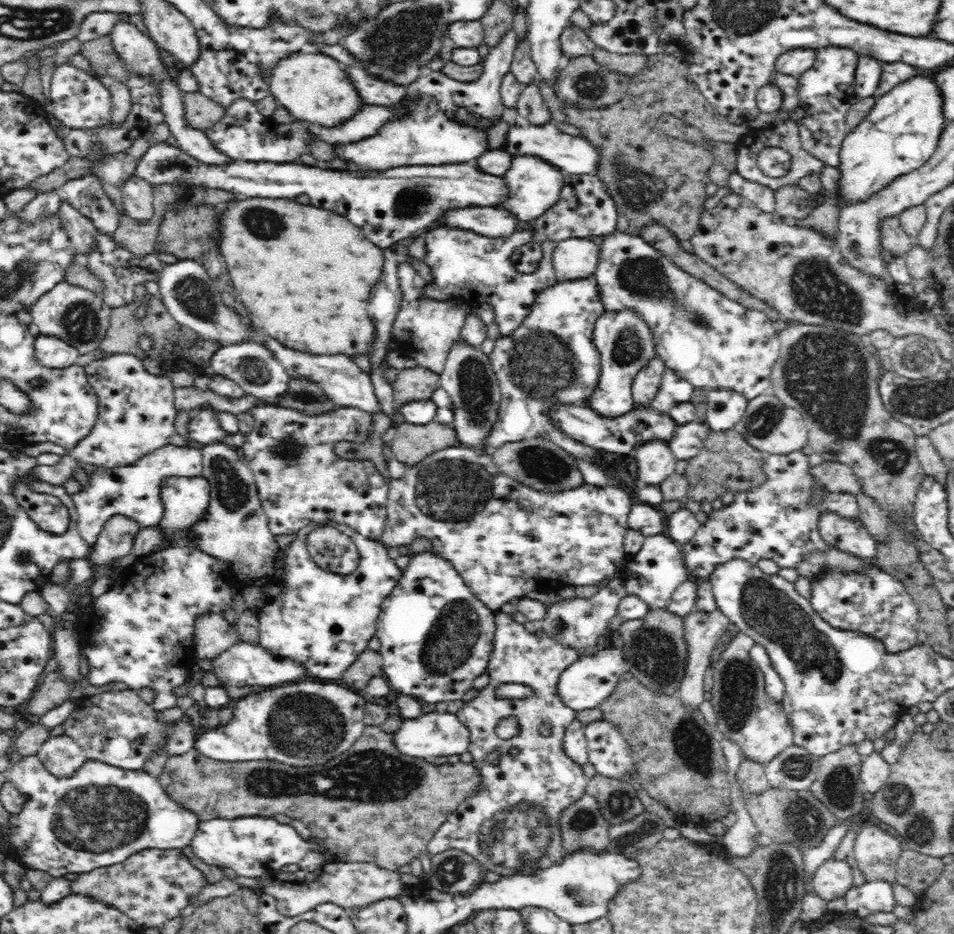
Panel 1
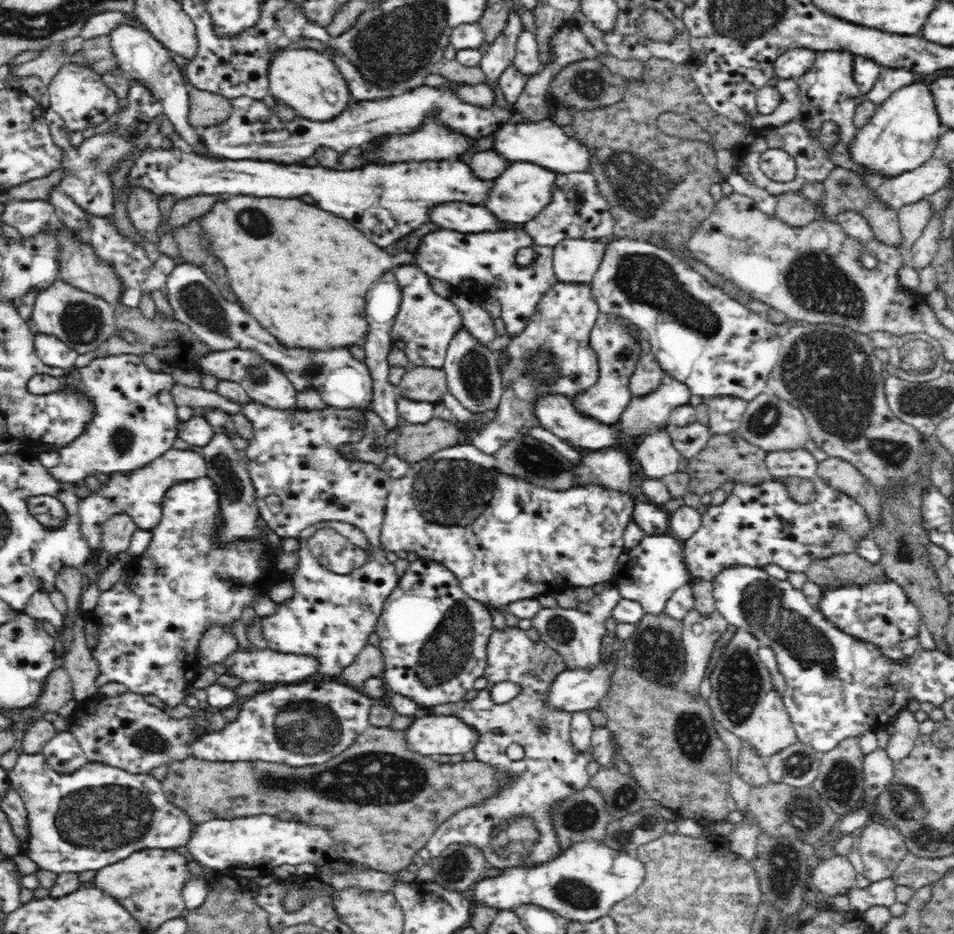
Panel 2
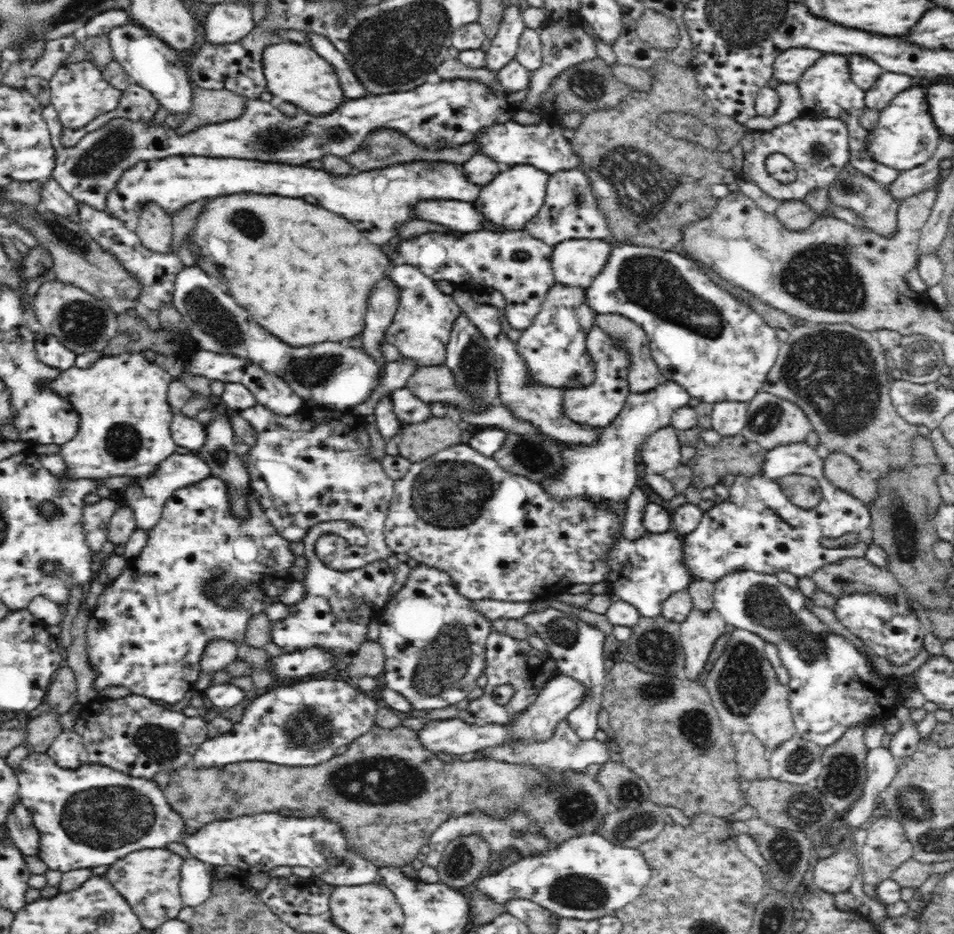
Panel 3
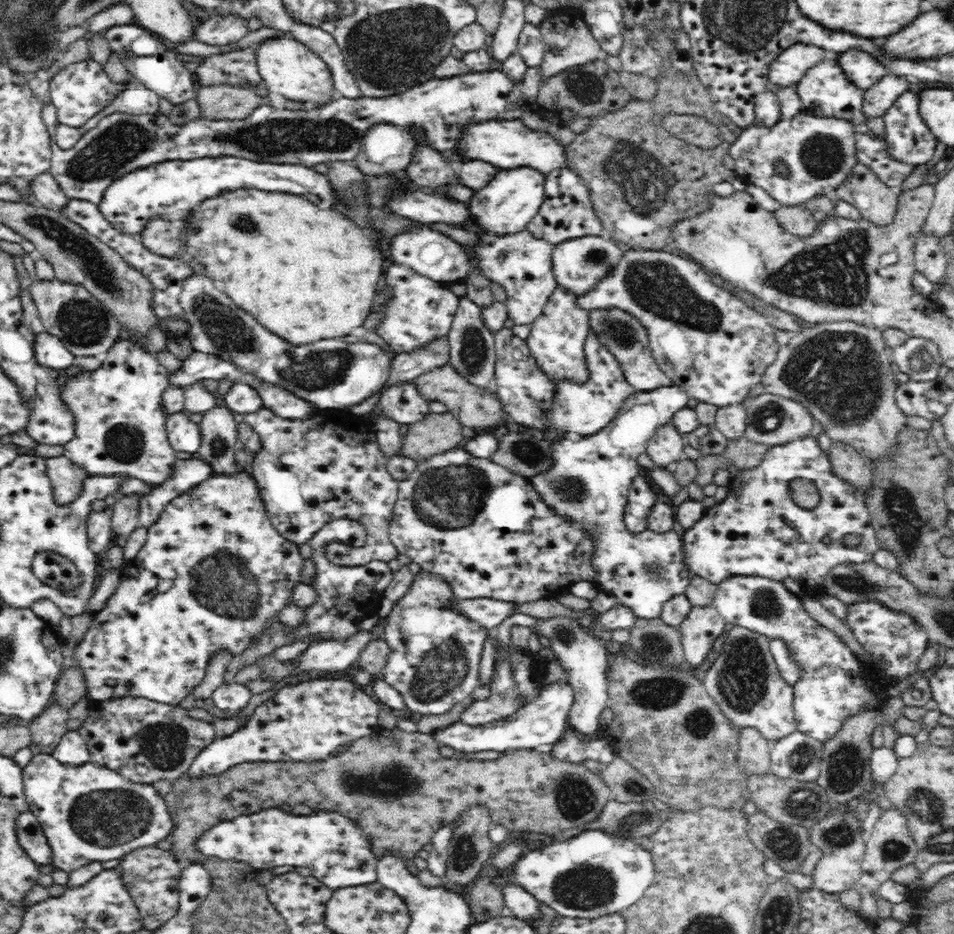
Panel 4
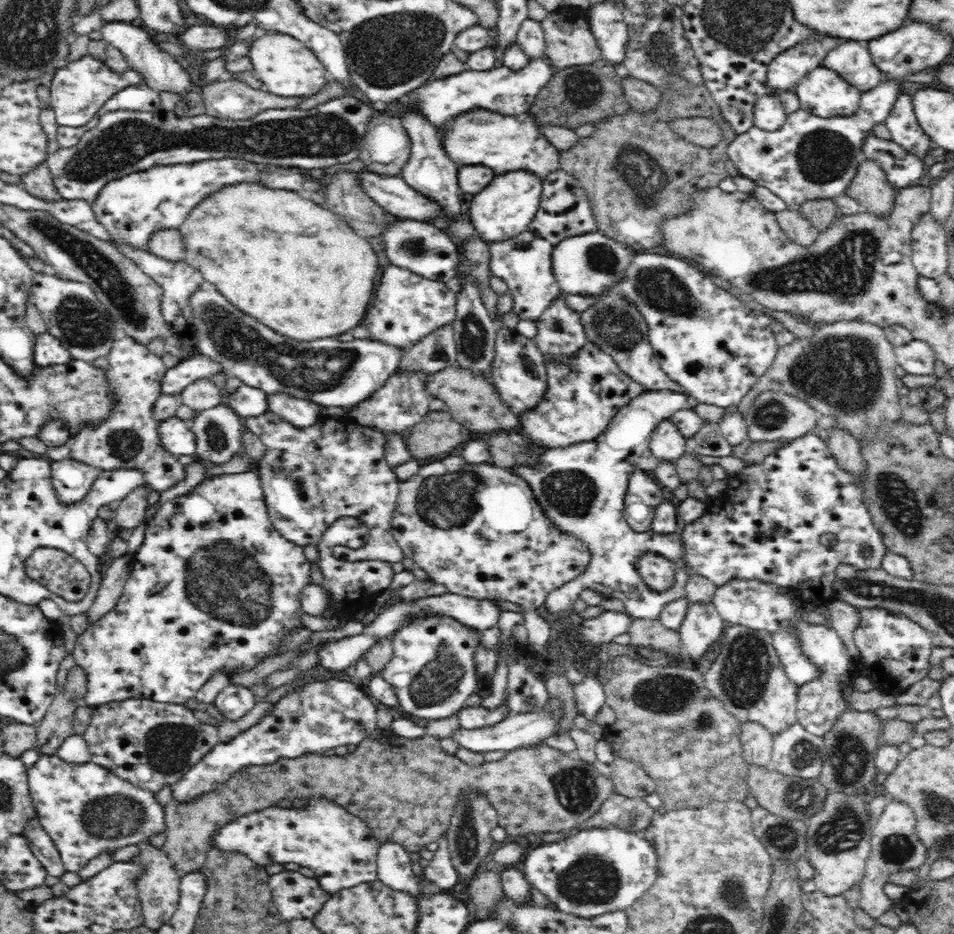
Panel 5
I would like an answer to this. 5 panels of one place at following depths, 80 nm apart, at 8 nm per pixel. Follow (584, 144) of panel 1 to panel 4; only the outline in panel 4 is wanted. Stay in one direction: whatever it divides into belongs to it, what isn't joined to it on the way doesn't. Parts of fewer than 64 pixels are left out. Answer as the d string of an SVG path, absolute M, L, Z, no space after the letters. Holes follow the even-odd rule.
M490 119L478 122L466 122L461 126L459 137L455 145L448 150L450 153L457 153L461 162L465 161L480 161L487 162L492 165L494 169L500 171L512 170L522 166L529 169L537 170L543 175L548 174L555 168L562 168L565 166L565 153L563 152L564 146L560 146L556 140L548 136L545 132L538 132L532 127L529 127L520 119Z

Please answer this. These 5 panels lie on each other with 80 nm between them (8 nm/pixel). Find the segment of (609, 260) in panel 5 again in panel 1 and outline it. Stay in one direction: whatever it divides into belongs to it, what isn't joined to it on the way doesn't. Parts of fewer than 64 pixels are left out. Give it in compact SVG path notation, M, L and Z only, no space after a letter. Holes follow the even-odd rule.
M568 238L558 243L552 258L557 283L591 278L600 256L601 246L595 239Z

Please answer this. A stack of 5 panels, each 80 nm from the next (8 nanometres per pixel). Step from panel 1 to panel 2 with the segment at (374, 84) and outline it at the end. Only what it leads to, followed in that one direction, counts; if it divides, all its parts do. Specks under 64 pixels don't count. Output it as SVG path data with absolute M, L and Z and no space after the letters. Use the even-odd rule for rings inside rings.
M326 52L325 54L337 66L338 72L344 79L349 95L353 100L379 99L392 95L392 90L380 90L366 82L357 68L343 55L338 56L336 52Z

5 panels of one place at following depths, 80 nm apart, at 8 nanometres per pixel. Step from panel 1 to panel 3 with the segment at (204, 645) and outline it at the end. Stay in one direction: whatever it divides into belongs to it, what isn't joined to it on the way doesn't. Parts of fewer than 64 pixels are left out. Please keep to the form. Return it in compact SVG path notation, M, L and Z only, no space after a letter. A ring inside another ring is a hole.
M216 640L212 642L206 652L204 652L204 658L201 661L201 674L198 682L194 683L193 688L196 689L199 694L214 686L214 674L224 670L228 664L232 664L237 659L236 652L238 652L237 646L231 644L231 642L224 642Z

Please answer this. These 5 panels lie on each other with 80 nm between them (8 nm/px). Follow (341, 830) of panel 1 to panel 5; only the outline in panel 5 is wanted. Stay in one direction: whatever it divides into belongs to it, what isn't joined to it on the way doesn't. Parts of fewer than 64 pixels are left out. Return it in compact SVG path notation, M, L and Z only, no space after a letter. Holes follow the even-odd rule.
M394 736L396 742L388 740L370 740L355 747L354 752L344 756L323 756L323 754L308 754L292 760L281 760L273 766L249 767L232 776L226 785L218 791L203 797L194 805L178 805L170 800L164 809L166 842L160 848L168 861L174 866L174 871L180 877L199 872L207 862L208 851L216 832L234 821L236 818L255 813L259 810L275 806L280 800L308 798L328 798L335 804L348 809L348 812L363 818L374 830L374 836L380 844L384 841L398 841L410 852L418 852L445 836L450 822L450 815L456 806L458 794L472 786L489 797L496 813L499 825L510 836L527 835L530 832L546 833L570 830L584 824L604 800L616 790L607 770L599 764L584 762L575 753L564 753L556 748L550 748L545 743L534 744L532 747L512 750L496 763L485 762L480 766L469 766L455 755L446 754L439 740L430 736L420 739L406 739Z

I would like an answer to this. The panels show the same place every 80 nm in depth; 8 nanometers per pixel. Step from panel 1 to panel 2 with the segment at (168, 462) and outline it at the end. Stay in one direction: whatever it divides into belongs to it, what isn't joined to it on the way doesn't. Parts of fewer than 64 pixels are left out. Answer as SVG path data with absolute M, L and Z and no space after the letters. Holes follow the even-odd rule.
M190 449L168 450L163 457L151 462L140 470L131 473L110 473L108 482L101 484L99 490L91 492L90 496L83 498L79 504L79 517L82 535L94 552L100 553L102 544L103 527L113 514L128 513L138 529L152 531L159 523L162 516L164 494L180 484L190 482L196 478L206 477L207 462L196 451Z

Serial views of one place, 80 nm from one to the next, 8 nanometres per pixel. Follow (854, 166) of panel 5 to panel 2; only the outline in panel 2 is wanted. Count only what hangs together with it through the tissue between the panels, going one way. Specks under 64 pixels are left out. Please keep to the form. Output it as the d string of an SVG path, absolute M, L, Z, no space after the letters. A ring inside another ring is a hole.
M882 68L878 80L865 97L877 107L882 106L896 92L914 83L914 73L904 69ZM802 119L788 122L788 124L777 126L776 128L752 128L746 135L746 138L732 149L736 159L734 171L743 176L748 182L752 182L756 186L767 190L775 197L782 196L782 194L801 194L801 190L806 184L823 183L836 166L836 162L830 156L830 148L838 146L838 142L842 140L840 138L842 132L840 132L838 123L832 120L824 121L819 128L818 134L812 136L812 132L810 132L811 126L808 126L807 122ZM772 148L783 150L794 158L797 170L794 180L784 183L776 182L762 172L759 160L766 150Z

